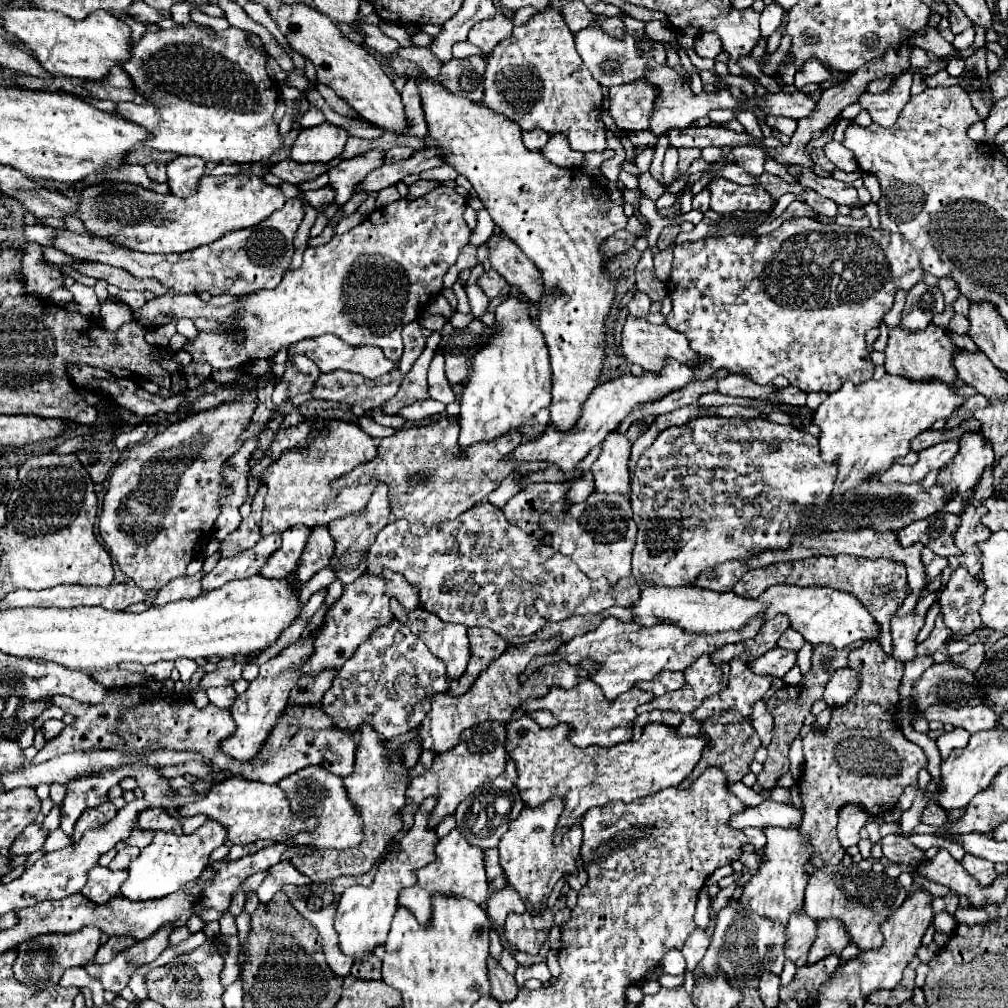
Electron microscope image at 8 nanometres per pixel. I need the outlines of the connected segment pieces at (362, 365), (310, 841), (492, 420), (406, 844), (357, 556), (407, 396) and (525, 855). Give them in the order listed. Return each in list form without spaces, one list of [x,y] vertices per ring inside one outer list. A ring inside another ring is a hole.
[[[323,335],[323,337],[315,337],[315,339],[303,339],[299,343],[293,343],[289,347],[289,355],[297,355],[297,353],[303,353],[307,355],[317,367],[319,371],[323,373],[329,373],[329,371],[337,371],[337,369],[343,369],[343,371],[351,371],[351,373],[359,373],[367,379],[377,379],[385,373],[389,373],[391,369],[397,367],[397,363],[389,361],[383,357],[383,353],[379,351],[379,347],[371,347],[371,345],[363,345],[363,347],[351,347],[347,343],[343,343],[339,337],[335,335]]]
[[[305,767],[297,771],[295,775],[289,775],[287,779],[279,781],[279,787],[287,791],[291,809],[301,819],[317,815],[321,821],[311,833],[299,833],[293,843],[311,845],[315,849],[349,849],[361,843],[363,837],[363,819],[355,811],[355,805],[351,803],[351,797],[347,795],[347,789],[343,787],[343,779],[323,767]]]
[[[515,295],[495,309],[493,335],[485,347],[471,359],[471,377],[461,397],[461,435],[459,445],[465,451],[479,441],[493,441],[495,437],[519,429],[525,441],[537,439],[549,423],[551,403],[551,365],[549,351],[537,323],[531,319],[531,301]]]
[[[435,797],[425,799],[415,813],[413,827],[401,837],[401,841],[389,843],[383,863],[377,867],[375,879],[371,881],[371,887],[355,885],[355,887],[349,887],[341,895],[337,915],[335,915],[335,931],[339,935],[339,949],[345,955],[353,957],[355,961],[365,959],[367,955],[373,953],[375,945],[385,943],[385,937],[389,933],[389,925],[391,925],[391,919],[397,907],[399,891],[405,887],[411,887],[417,881],[413,875],[415,869],[421,869],[427,863],[435,861],[435,843],[439,839],[437,839],[435,829],[429,829],[427,825],[427,819],[433,807],[435,807]]]
[[[379,483],[373,491],[371,501],[365,507],[365,513],[359,511],[359,515],[347,515],[347,519],[333,519],[327,527],[331,531],[331,535],[335,537],[335,555],[331,559],[331,565],[337,571],[337,577],[343,583],[351,583],[357,577],[361,577],[365,573],[365,557],[367,557],[367,549],[371,547],[371,543],[375,541],[377,533],[391,521],[391,505],[389,505],[389,491],[385,483]]]
[[[433,333],[429,339],[427,339],[427,345],[425,345],[425,351],[421,353],[421,357],[417,359],[417,363],[413,365],[413,369],[407,373],[407,377],[403,379],[401,383],[401,389],[399,393],[381,407],[383,413],[387,415],[395,415],[401,407],[405,405],[413,405],[415,401],[419,399],[427,399],[427,371],[429,371],[429,363],[433,361],[433,355],[435,355],[435,349],[441,341],[441,333]]]
[[[553,797],[547,803],[539,807],[523,807],[519,817],[509,825],[509,831],[499,841],[499,859],[501,867],[509,879],[509,885],[513,885],[519,895],[527,901],[527,911],[539,913],[543,907],[543,901],[549,897],[553,885],[567,873],[575,873],[575,861],[579,857],[581,847],[581,823],[577,819],[577,827],[573,827],[569,833],[563,835],[563,843],[551,845],[551,831],[557,825],[557,819],[563,811],[563,799]]]

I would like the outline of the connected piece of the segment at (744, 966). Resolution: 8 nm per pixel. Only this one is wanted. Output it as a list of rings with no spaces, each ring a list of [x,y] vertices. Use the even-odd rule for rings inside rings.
[[[727,905],[717,915],[713,941],[699,963],[699,971],[705,971],[711,975],[715,973],[715,967],[721,967],[735,987],[739,989],[745,985],[757,987],[759,977],[763,975],[765,969],[775,975],[783,971],[785,941],[787,941],[787,927],[783,927],[783,923],[771,923],[771,919],[761,919],[753,911]]]

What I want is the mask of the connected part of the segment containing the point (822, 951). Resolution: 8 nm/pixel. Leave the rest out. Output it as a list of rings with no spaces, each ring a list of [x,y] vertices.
[[[827,919],[819,923],[817,939],[809,951],[809,963],[817,963],[827,955],[839,955],[849,943],[851,935],[847,935],[847,929],[837,919]]]

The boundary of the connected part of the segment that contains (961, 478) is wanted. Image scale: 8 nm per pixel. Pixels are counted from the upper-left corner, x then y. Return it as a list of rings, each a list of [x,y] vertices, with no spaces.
[[[981,431],[965,433],[961,437],[959,453],[941,469],[937,483],[949,483],[955,489],[955,495],[961,495],[977,483],[985,467],[991,467],[993,461],[995,451],[991,441],[987,441]]]

